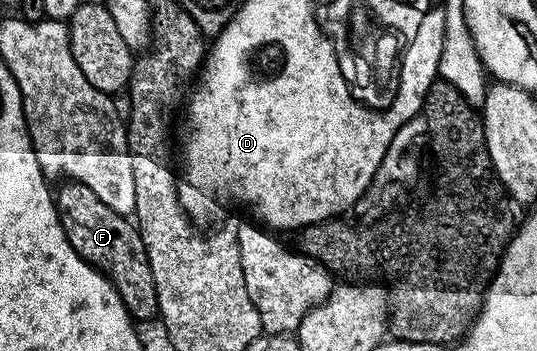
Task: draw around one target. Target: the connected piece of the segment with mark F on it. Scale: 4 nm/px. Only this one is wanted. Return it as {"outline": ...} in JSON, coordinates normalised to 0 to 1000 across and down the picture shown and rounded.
{"outline":[[[147,516],[112,527],[117,530],[106,538],[110,632],[117,638],[136,715],[207,798],[207,812],[218,840],[225,840],[238,892],[253,917],[291,912],[296,903],[292,818],[285,806],[285,772],[277,761],[257,644],[242,621],[220,613],[210,590],[196,590],[196,578],[188,578],[162,527]]]}

